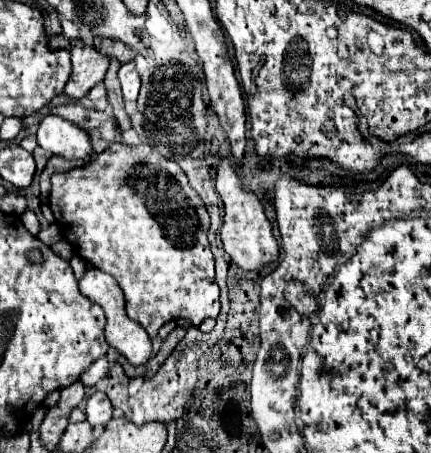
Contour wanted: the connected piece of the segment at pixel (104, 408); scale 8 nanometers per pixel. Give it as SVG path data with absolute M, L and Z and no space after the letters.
M97 391L87 399L85 415L93 427L107 423L111 419L111 413L113 413L113 407L111 407L111 403L103 391Z

